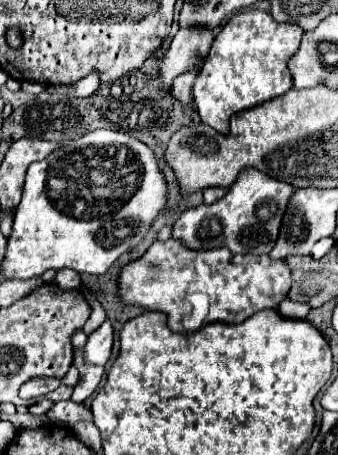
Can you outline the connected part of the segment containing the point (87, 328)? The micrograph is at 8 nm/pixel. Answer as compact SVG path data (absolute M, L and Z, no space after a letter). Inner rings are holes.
M88 296L88 300L90 300L90 306L92 306L92 314L90 314L90 318L88 318L88 322L84 324L84 334L92 334L104 320L106 320L106 312L104 312L104 308L92 298L92 296Z

